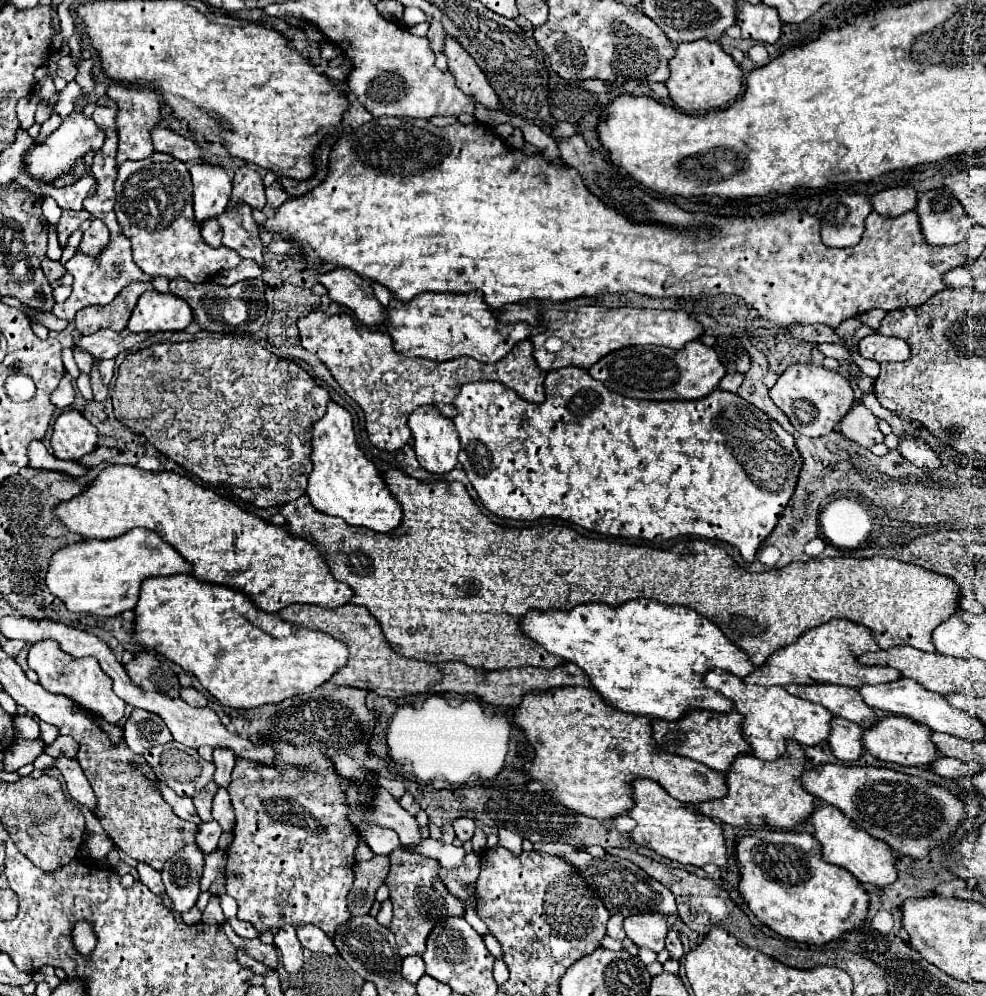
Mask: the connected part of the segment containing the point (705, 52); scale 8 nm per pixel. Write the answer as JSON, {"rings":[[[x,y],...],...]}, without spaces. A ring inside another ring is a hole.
{"rings":[[[699,39],[695,43],[679,43],[677,53],[669,59],[671,75],[665,81],[673,105],[685,113],[721,109],[737,99],[743,85],[741,67],[719,43]]]}

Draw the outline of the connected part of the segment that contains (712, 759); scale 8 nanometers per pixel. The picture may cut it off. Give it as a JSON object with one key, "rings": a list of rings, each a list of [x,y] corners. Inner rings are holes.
{"rings":[[[691,711],[675,723],[665,719],[653,719],[653,737],[657,745],[667,753],[685,755],[689,759],[707,765],[713,771],[727,773],[737,755],[751,753],[751,745],[743,737],[741,723],[743,715],[739,711],[731,711],[727,715],[719,715],[715,711]],[[671,725],[673,725],[673,735],[671,735]]]}

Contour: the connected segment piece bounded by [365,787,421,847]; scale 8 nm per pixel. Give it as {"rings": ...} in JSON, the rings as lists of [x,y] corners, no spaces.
{"rings":[[[377,787],[373,807],[369,809],[369,815],[365,815],[365,823],[379,823],[393,829],[399,835],[401,845],[415,847],[421,843],[421,833],[415,817],[407,813],[383,787]]]}

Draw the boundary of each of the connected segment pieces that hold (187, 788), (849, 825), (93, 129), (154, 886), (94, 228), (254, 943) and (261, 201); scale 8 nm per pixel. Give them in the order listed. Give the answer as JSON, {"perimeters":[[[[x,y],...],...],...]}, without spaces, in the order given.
{"perimeters":[[[[177,741],[151,747],[143,757],[155,777],[183,797],[193,797],[213,779],[215,765],[201,759],[197,749],[179,745]]],[[[817,805],[815,813],[811,815],[811,823],[815,827],[813,837],[817,841],[821,841],[821,849],[823,849],[823,857],[825,861],[845,867],[849,873],[853,873],[853,877],[861,883],[871,883],[875,887],[885,887],[891,885],[897,879],[897,857],[893,853],[893,849],[889,849],[887,843],[871,837],[867,831],[863,831],[861,827],[857,827],[849,817],[845,817],[837,807],[833,805]]],[[[73,111],[69,117],[63,119],[59,129],[55,129],[49,137],[45,137],[45,141],[37,143],[35,147],[31,147],[25,153],[25,157],[23,157],[25,173],[33,181],[39,181],[43,185],[53,185],[55,179],[59,179],[61,175],[69,175],[75,169],[77,161],[83,159],[89,151],[97,153],[103,147],[103,141],[105,141],[103,129],[93,119],[87,119],[87,117],[83,117],[83,113]]],[[[139,863],[137,871],[139,871],[141,883],[147,885],[155,895],[163,895],[165,893],[165,887],[163,887],[163,881],[161,881],[161,873],[157,869],[153,869],[147,863]]],[[[93,219],[89,229],[83,231],[77,251],[85,253],[89,257],[99,257],[107,245],[109,245],[109,229],[99,219]]],[[[223,925],[223,931],[227,933],[229,941],[231,941],[235,947],[245,949],[253,959],[257,959],[257,961],[261,961],[261,963],[265,963],[267,967],[271,967],[271,969],[277,971],[277,967],[279,967],[279,957],[277,957],[277,951],[275,951],[273,945],[265,945],[265,943],[261,943],[257,937],[255,937],[255,939],[243,939],[243,937],[235,935],[235,931],[231,929],[231,925]]],[[[239,167],[231,183],[233,183],[233,193],[231,193],[227,209],[239,203],[249,205],[251,209],[265,207],[265,185],[257,171],[253,171],[251,167]]]]}

